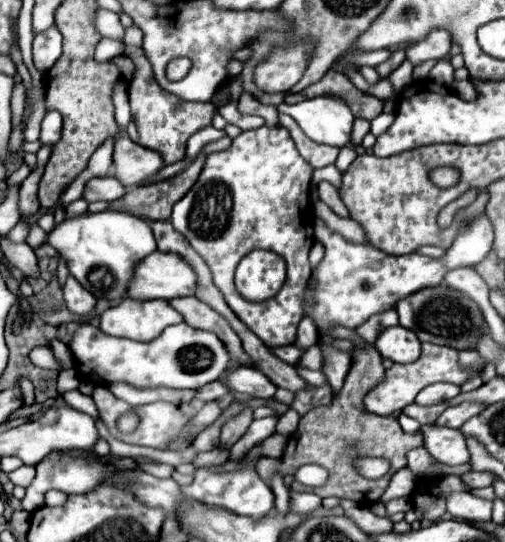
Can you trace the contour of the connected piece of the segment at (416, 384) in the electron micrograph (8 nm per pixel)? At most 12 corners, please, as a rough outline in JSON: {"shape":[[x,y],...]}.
{"shape":[[423,343],[415,363],[393,365],[365,407],[391,415],[431,383],[469,381],[459,351]]}

